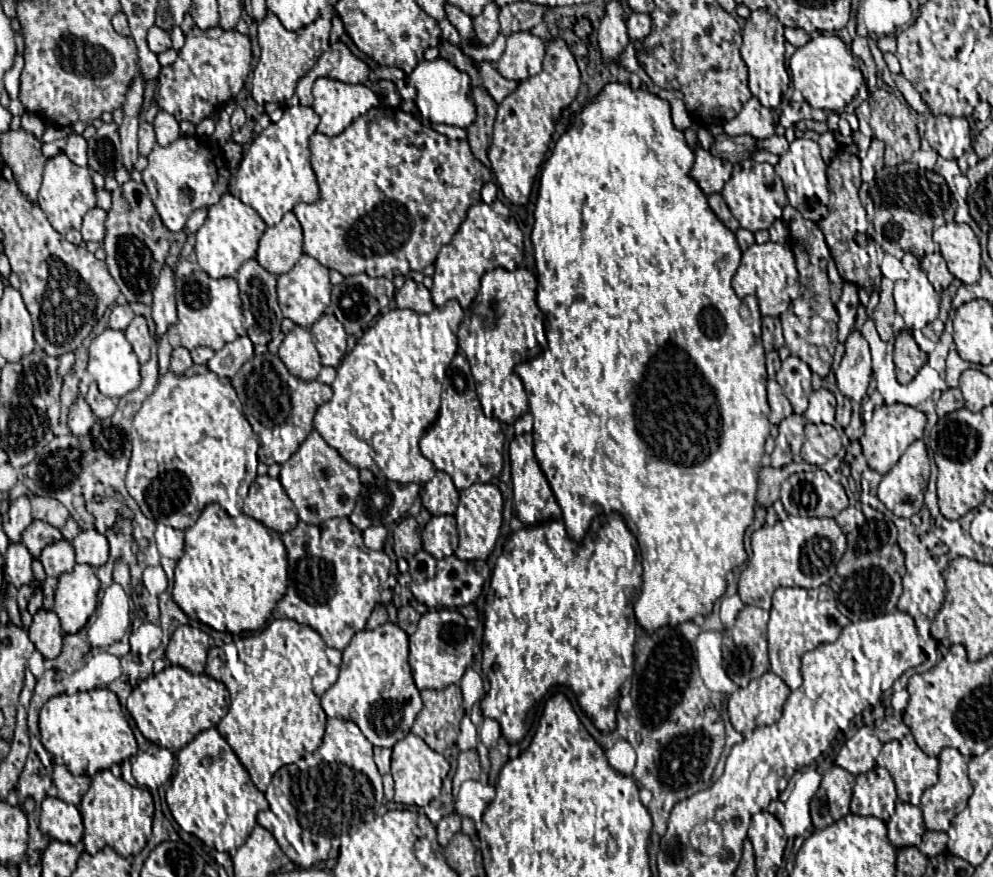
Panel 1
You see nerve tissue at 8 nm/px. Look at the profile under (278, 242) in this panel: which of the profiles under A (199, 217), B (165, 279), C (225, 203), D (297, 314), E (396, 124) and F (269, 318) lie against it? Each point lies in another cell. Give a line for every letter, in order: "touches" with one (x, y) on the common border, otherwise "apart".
A: apart
B: apart
C: touches (258, 242)
D: touches (292, 266)
E: touches (301, 230)
F: touches (264, 268)

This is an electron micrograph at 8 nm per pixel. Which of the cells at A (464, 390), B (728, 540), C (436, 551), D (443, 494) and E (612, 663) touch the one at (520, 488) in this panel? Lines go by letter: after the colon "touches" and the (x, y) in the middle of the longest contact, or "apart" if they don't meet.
A: touches (505, 450)
B: touches (545, 476)
C: apart
D: apart
E: touches (543, 521)

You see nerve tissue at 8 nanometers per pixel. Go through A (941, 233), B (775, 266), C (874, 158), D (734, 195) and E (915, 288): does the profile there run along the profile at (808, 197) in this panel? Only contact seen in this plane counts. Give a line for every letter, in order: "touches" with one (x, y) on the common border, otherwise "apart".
A: apart
B: apart
C: apart
D: touches (782, 183)
E: apart

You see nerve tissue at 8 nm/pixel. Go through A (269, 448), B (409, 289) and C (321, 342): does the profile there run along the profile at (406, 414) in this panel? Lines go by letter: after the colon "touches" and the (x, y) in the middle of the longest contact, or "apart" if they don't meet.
A: touches (321, 405)
B: touches (414, 310)
C: touches (341, 361)

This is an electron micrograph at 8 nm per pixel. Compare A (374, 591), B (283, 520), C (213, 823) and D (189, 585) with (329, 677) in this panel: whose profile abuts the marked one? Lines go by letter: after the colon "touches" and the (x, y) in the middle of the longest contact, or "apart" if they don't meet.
A: touches (312, 629)
B: apart
C: touches (238, 760)
D: touches (263, 627)

